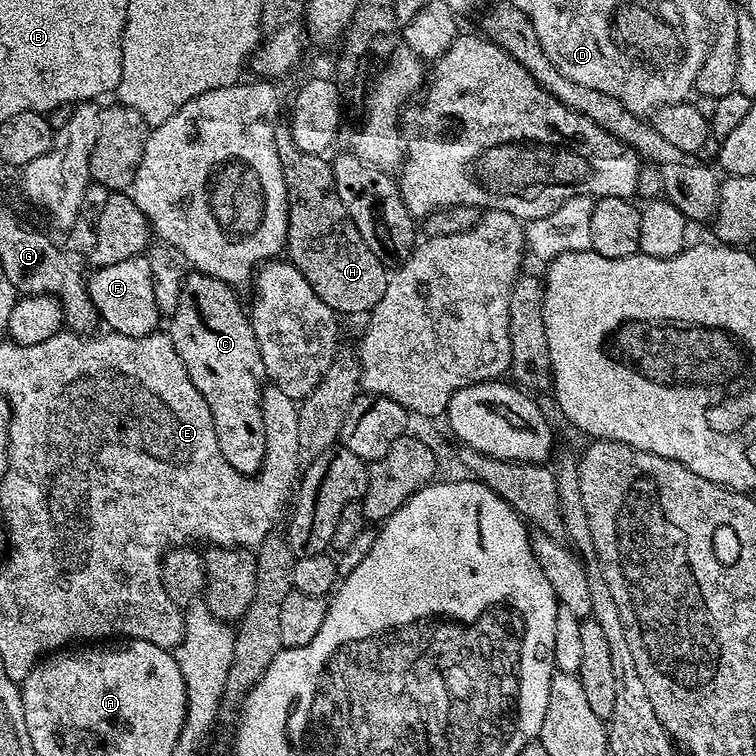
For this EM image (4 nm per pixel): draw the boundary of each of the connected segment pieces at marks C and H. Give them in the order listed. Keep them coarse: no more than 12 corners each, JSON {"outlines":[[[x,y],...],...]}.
{"outlines":[[[189,271],[170,335],[222,458],[268,453],[266,375],[233,285]],[[287,123],[286,256],[337,314],[371,313],[385,261],[336,192],[332,165]]]}

